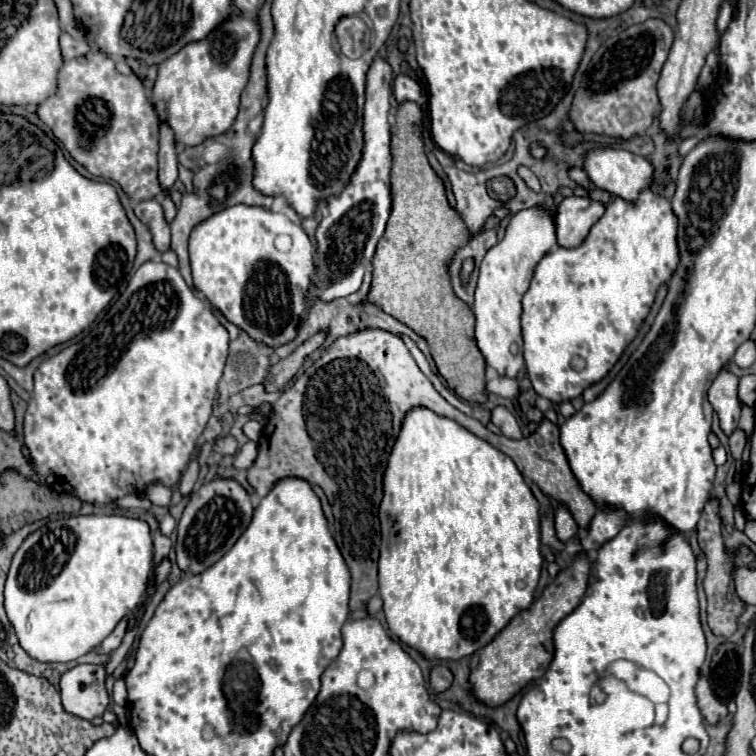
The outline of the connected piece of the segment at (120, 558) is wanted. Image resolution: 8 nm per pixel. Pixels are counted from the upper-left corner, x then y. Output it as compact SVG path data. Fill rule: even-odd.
M121 515L49 521L21 543L5 581L5 611L19 645L41 663L83 657L141 603L151 567L153 541L145 521Z

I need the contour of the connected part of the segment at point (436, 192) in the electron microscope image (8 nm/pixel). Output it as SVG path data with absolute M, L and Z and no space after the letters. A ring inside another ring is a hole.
M413 101L399 105L397 123L391 129L391 153L393 213L373 257L369 301L381 305L385 313L427 339L439 373L459 397L471 403L485 403L483 369L487 365L473 337L475 317L471 307L457 299L449 279L449 261L453 261L457 249L471 241L471 231L447 203L445 183L427 161L423 151L423 113Z

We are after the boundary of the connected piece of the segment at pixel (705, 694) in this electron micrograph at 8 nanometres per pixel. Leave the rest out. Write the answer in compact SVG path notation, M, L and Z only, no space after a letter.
M703 673L699 675L695 693L697 693L697 705L699 705L703 717L709 723L717 723L723 715L727 715L727 707L721 701L715 699L715 695L713 695L713 691L709 687L709 681L707 681L707 677Z

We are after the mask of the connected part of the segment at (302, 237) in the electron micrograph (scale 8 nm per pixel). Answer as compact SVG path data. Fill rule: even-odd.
M237 205L213 213L193 227L189 235L189 259L193 271L195 289L205 295L213 307L217 307L231 323L247 331L255 341L263 341L271 347L289 343L301 323L301 313L307 313L307 289L315 271L313 245L301 225L295 225L281 213L273 213L265 207ZM285 235L287 243L279 243L277 237Z

